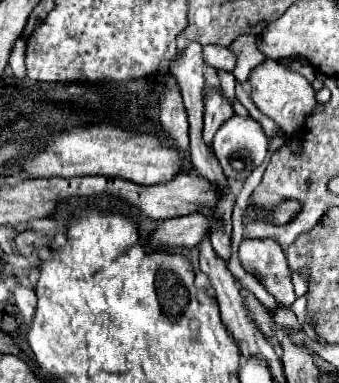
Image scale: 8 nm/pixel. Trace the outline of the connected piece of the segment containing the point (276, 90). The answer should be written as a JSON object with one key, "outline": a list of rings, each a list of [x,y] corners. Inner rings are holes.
{"outline":[[[266,60],[264,64],[256,66],[250,72],[248,82],[252,88],[254,104],[260,108],[260,112],[270,116],[286,134],[300,132],[300,126],[304,126],[304,118],[308,118],[308,114],[312,114],[312,108],[318,106],[310,82],[302,74],[278,64],[276,60]]]}

